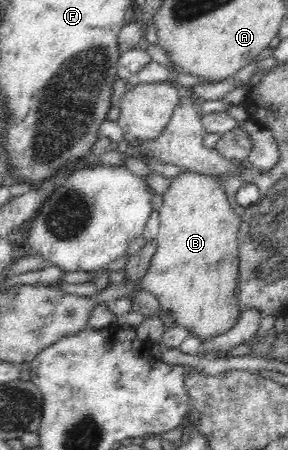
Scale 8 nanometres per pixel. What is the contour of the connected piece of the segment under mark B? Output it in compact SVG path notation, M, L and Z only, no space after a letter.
M181 169L170 178L170 185L162 196L159 208L159 231L155 241L157 251L139 286L151 292L160 303L162 312L170 312L176 326L187 328L189 335L201 341L225 334L237 323L240 316L236 305L238 294L238 233L241 218L229 203L228 195L219 177Z

